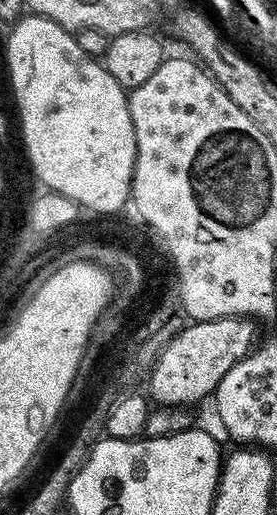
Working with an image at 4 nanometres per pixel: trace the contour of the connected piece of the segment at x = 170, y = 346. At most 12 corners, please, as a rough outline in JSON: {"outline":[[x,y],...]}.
{"outline":[[249,319],[194,321],[150,369],[155,404],[209,400],[256,343]]}

